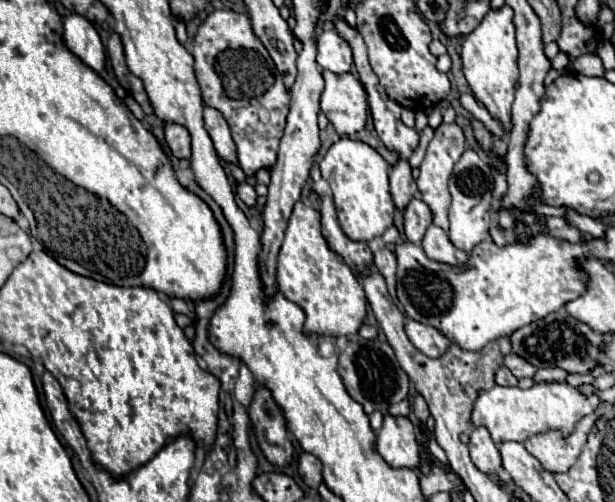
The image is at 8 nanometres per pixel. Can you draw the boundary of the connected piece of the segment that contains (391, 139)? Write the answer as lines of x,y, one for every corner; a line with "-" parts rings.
336,19
336,21
334,21
334,25
336,25
336,31
338,31
338,33
340,33
348,43
350,43
350,47
352,47
354,63
356,63
356,69
358,69
360,81
362,81
362,83
364,83
364,87
366,87
370,113
372,113
372,117
374,117
374,127
376,127
376,131
378,131
380,139
384,141
384,145
386,145
388,149
392,149
392,151
396,151
400,157
408,159
408,157
412,155
412,151
418,147
418,139
420,139
418,131
416,131
416,129
410,129
410,127
406,127
406,125
402,123
402,119
400,119
400,111
402,111
402,107
400,107
396,101
392,101
392,99
386,95
384,87
378,83
378,77
372,73
372,69
370,69
370,65
368,65
366,45
364,45
362,37
358,35
358,31
356,31
356,29
352,29
352,27
350,27
346,21
342,21
342,19

